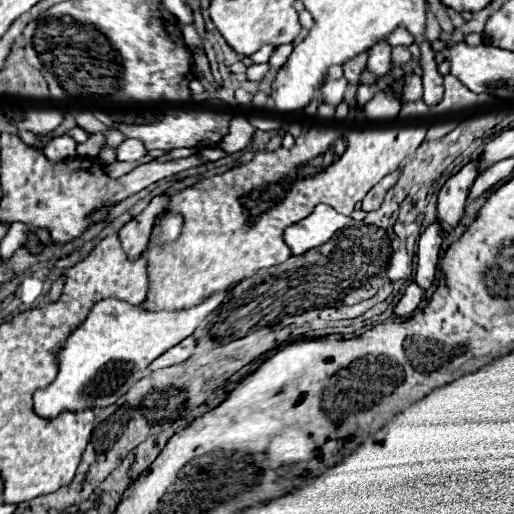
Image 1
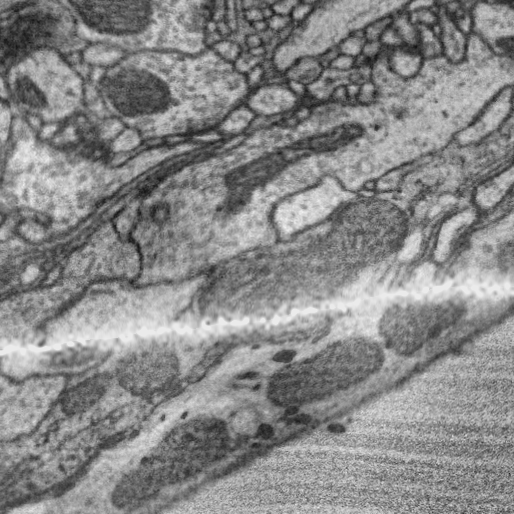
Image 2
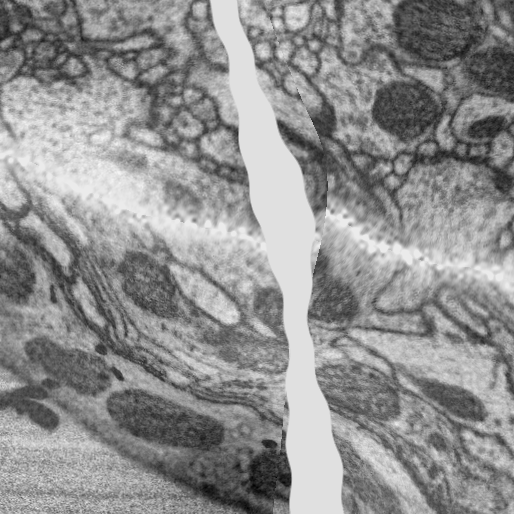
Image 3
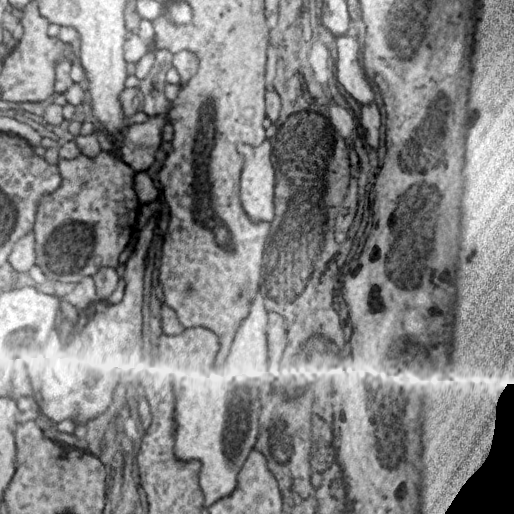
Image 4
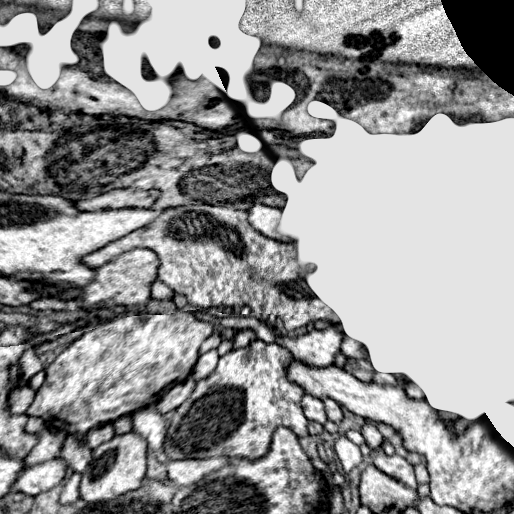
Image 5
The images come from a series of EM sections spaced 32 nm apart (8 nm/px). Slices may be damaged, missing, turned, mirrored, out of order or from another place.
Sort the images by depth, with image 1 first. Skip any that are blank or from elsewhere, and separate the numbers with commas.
1, 2, 4, 5, 3

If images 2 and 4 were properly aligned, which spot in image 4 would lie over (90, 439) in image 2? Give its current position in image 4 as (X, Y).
(323, 455)

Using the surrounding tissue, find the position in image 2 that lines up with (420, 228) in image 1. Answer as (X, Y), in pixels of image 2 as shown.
(445, 212)

